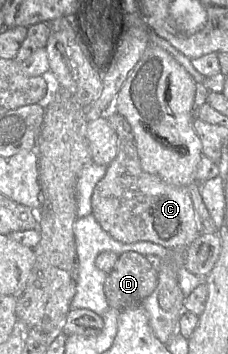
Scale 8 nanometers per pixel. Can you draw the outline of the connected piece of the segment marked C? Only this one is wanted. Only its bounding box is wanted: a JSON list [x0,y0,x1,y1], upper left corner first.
[92,113,200,250]

